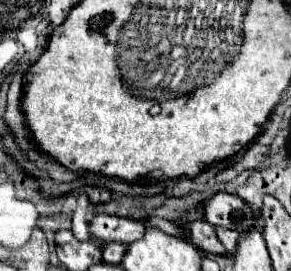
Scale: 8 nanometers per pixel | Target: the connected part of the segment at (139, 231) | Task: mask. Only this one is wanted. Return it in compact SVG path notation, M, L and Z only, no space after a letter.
M95 215L91 223L91 233L95 235L93 241L97 241L99 245L111 243L111 241L133 243L145 235L145 221L111 217L111 215Z

